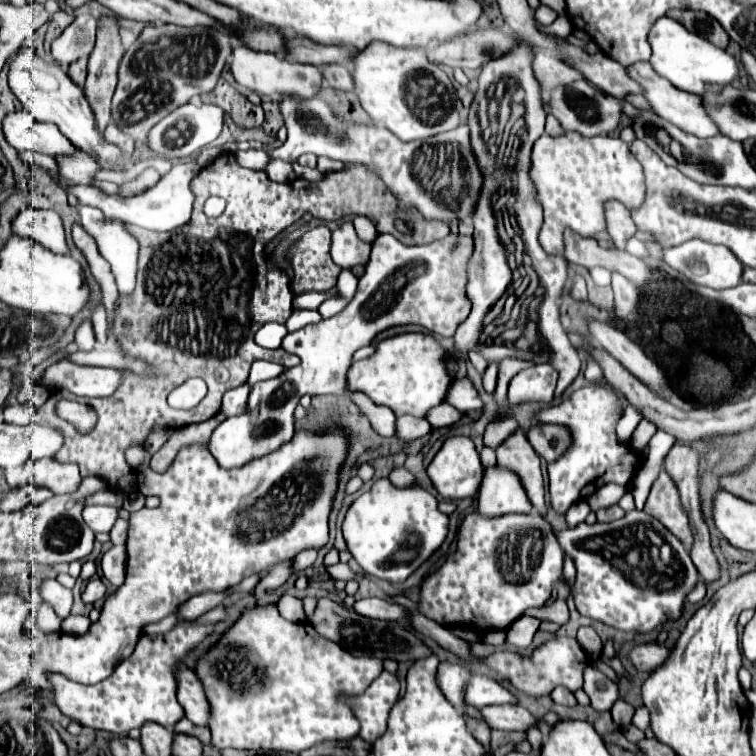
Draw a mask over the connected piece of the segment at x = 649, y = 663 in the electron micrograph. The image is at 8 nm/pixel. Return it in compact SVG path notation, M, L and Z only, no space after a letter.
M647 643L647 645L639 645L631 651L631 663L639 669L639 671L655 671L659 665L663 665L671 655L671 649L659 643Z

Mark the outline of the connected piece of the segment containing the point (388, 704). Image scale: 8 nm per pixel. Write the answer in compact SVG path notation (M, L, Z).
M385 670L377 677L365 691L365 695L357 695L356 697L341 697L343 703L347 702L352 707L355 717L359 719L359 737L367 743L373 743L375 739L379 739L385 729L387 729L387 715L393 707L393 703L397 701L399 697L399 681L397 681L397 676L391 674Z

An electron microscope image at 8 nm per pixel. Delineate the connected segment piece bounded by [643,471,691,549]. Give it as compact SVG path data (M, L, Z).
M661 471L657 481L653 483L643 511L657 517L665 527L669 527L669 531L673 531L673 535L677 535L685 543L687 549L691 549L689 519L679 503L675 483L665 471Z

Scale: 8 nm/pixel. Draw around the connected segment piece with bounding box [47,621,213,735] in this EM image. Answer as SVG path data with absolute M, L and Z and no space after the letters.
M183 621L165 635L149 637L143 635L131 657L123 659L111 677L97 685L81 685L67 679L61 673L49 673L49 685L57 707L71 719L79 721L89 729L105 729L113 735L127 735L129 729L139 729L145 721L161 723L163 727L173 727L183 717L183 707L177 701L177 681L173 667L177 661L199 645L205 635L213 631L213 625L197 625L193 621Z

